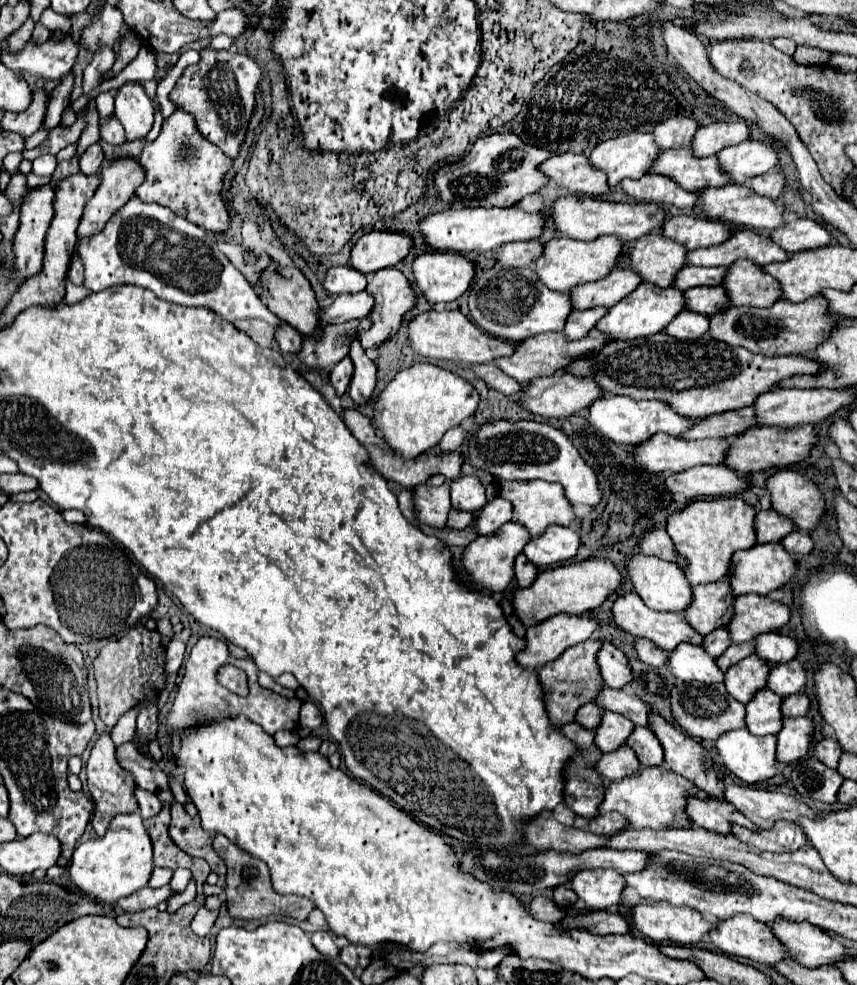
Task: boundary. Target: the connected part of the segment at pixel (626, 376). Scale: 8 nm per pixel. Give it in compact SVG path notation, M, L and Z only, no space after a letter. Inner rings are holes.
M664 332L638 340L614 340L582 358L576 358L566 372L592 378L604 394L630 396L634 400L660 400L680 416L706 418L726 410L752 406L754 398L772 390L782 378L818 372L818 364L806 356L766 358L746 348L726 346L704 336L704 340L676 340Z

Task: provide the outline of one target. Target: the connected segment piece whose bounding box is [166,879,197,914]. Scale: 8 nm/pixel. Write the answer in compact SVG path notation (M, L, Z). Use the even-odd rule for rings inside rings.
M191 879L183 892L177 893L167 899L167 912L170 914L176 912L184 904L194 900L196 898L196 894L196 883L193 879Z

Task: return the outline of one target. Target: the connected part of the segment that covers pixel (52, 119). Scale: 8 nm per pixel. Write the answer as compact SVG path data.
M70 72L70 74L66 74L60 80L60 84L50 94L50 102L48 102L48 110L46 110L46 120L44 120L44 126L46 128L54 128L54 126L60 124L62 112L64 112L64 108L70 102L72 88L74 88L74 74Z

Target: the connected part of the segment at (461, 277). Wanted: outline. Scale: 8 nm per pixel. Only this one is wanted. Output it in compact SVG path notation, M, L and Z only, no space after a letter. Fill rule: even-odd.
M426 252L412 262L412 272L428 304L446 304L468 290L474 264L454 252Z

